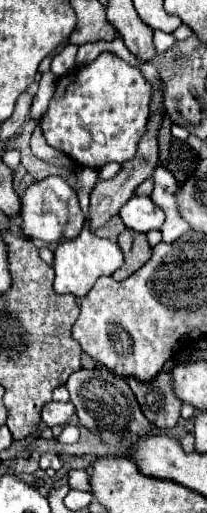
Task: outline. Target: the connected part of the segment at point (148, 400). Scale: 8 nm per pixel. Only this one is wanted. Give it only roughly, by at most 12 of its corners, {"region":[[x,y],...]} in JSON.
{"region":[[168,373],[128,383],[142,413],[158,429],[178,423],[182,403]]}

